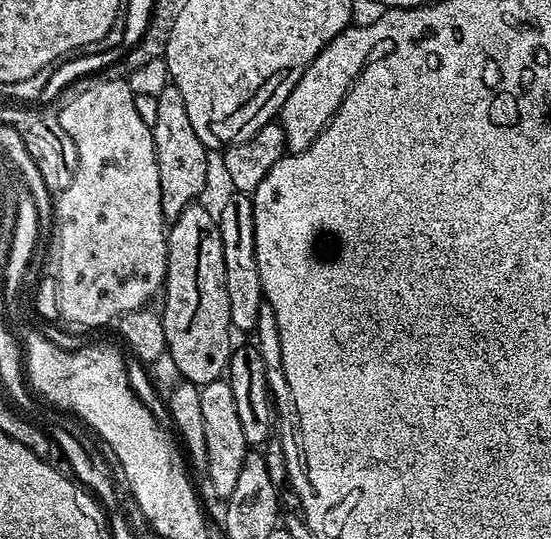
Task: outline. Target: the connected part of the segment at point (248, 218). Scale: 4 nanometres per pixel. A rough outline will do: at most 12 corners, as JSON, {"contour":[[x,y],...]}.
{"contour":[[235,193],[218,218],[236,331],[264,302],[253,204]]}

